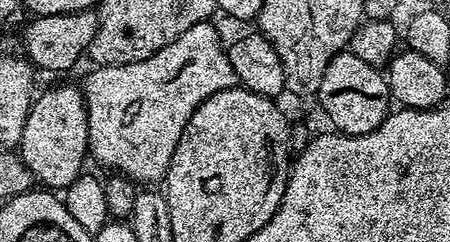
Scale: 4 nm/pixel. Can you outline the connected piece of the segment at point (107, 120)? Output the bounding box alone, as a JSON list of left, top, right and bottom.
[81,22,237,186]

